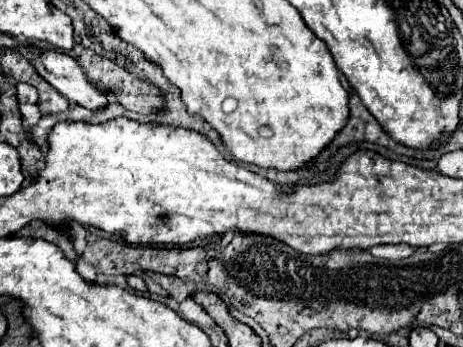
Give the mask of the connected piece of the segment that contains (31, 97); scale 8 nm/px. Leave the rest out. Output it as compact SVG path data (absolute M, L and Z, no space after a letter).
M18 83L16 89L18 89L18 99L20 101L24 101L24 103L38 103L38 91L32 85Z

